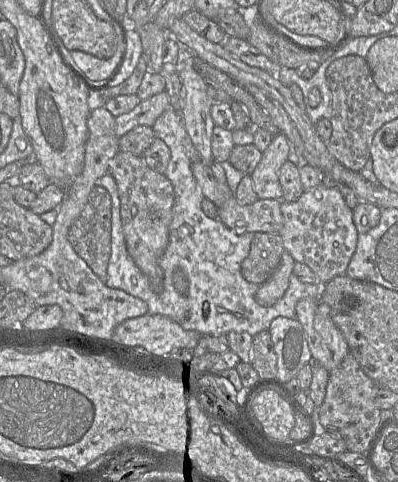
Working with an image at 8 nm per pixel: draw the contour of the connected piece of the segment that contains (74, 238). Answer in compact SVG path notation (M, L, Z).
M95 185L87 203L68 231L68 240L75 252L87 263L99 279L106 284L107 268L111 256L112 199L101 185Z

